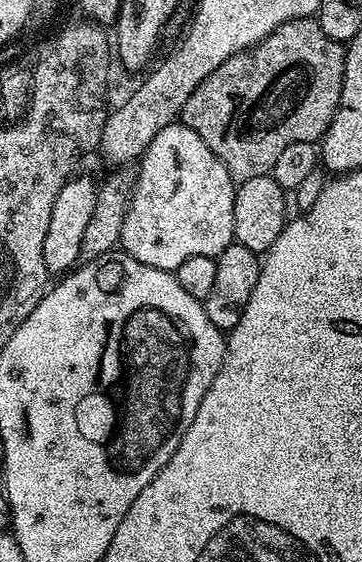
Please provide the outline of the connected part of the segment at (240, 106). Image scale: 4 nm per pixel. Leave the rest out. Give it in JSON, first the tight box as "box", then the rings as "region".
{"box":[179,17,345,183],"region":[[[316,17],[292,19],[256,46],[215,68],[195,92],[191,92],[179,118],[187,128],[199,132],[203,144],[215,152],[217,159],[228,168],[229,175],[243,183],[251,180],[251,176],[270,173],[289,144],[320,143],[341,103],[344,67],[345,46],[331,41]]]}

